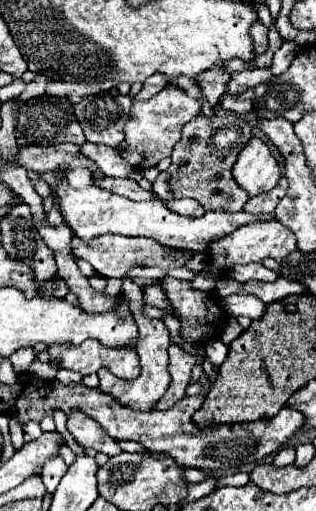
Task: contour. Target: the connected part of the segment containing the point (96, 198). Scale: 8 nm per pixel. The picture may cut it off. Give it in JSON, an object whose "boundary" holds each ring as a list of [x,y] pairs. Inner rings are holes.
{"boundary":[[[77,168],[77,170],[65,170],[63,186],[57,186],[57,196],[61,202],[63,218],[71,224],[71,228],[77,232],[77,236],[83,242],[91,242],[93,238],[99,238],[103,234],[121,234],[121,236],[145,236],[161,242],[169,248],[179,250],[195,250],[203,252],[209,248],[209,244],[217,242],[219,238],[231,234],[243,224],[255,222],[255,220],[271,220],[273,214],[249,214],[245,210],[237,214],[229,212],[205,212],[201,218],[189,218],[181,214],[173,214],[161,200],[147,200],[147,202],[133,202],[123,196],[115,196],[107,190],[95,188],[91,182],[91,170],[89,168]]]}

